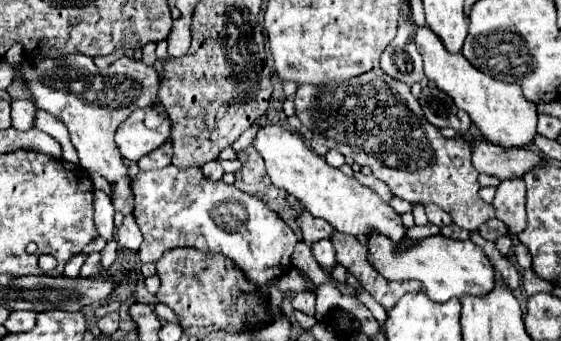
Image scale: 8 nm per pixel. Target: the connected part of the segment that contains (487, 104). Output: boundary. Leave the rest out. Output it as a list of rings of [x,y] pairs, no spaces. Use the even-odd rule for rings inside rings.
[[[416,26],[414,42],[418,46],[420,56],[424,58],[424,74],[428,80],[432,80],[442,92],[450,94],[454,104],[464,110],[470,120],[478,126],[484,140],[494,142],[504,148],[512,146],[526,146],[536,136],[536,104],[528,102],[520,86],[516,84],[504,84],[500,80],[488,78],[484,72],[474,68],[462,54],[450,54],[444,50],[444,44],[428,26]]]

